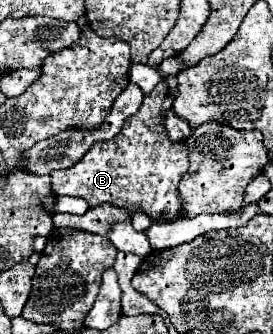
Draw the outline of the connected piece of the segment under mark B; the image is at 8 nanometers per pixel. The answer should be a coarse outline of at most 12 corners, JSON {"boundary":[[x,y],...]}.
{"boundary":[[161,81],[113,139],[53,171],[53,193],[177,219],[189,169]]}

